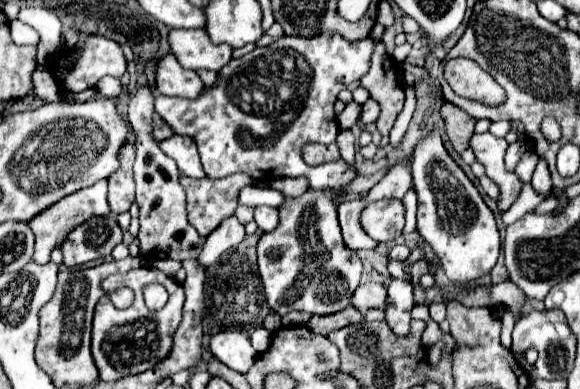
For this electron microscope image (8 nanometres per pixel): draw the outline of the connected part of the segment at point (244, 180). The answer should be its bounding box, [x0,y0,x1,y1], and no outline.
[180,173,252,237]

